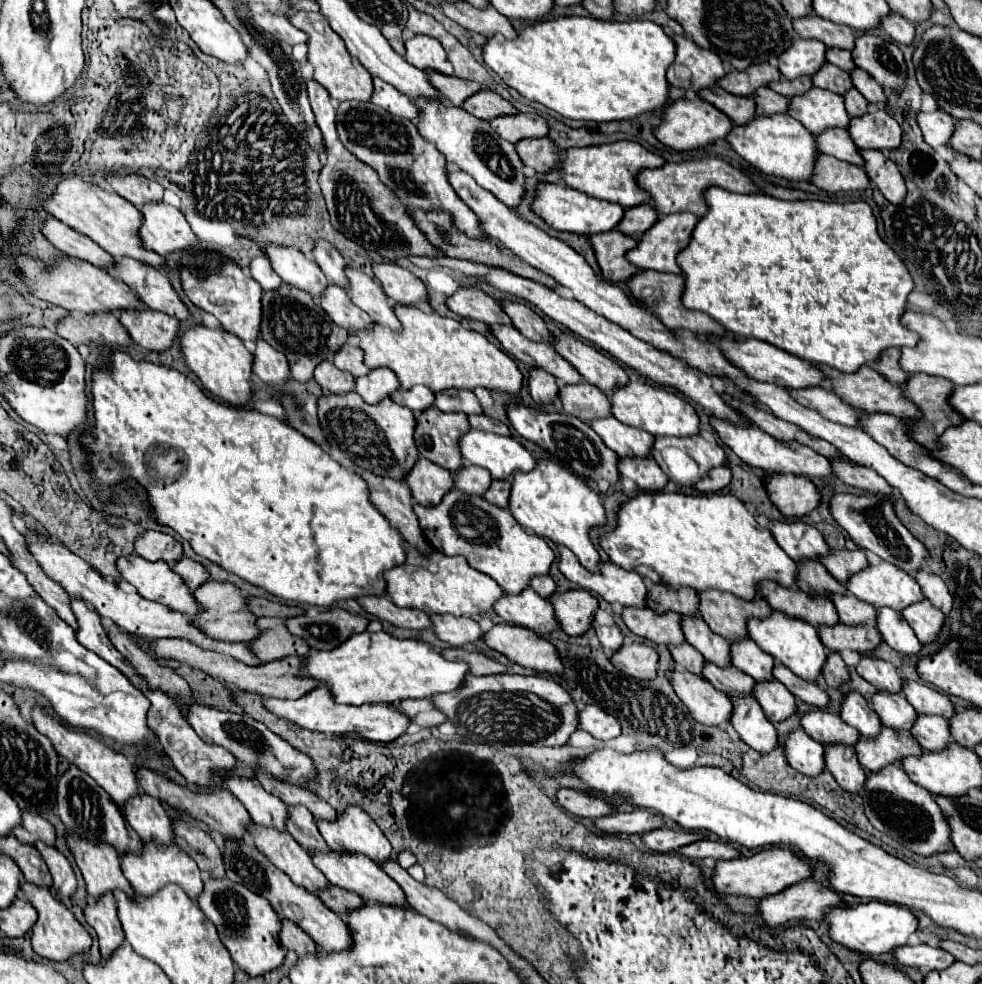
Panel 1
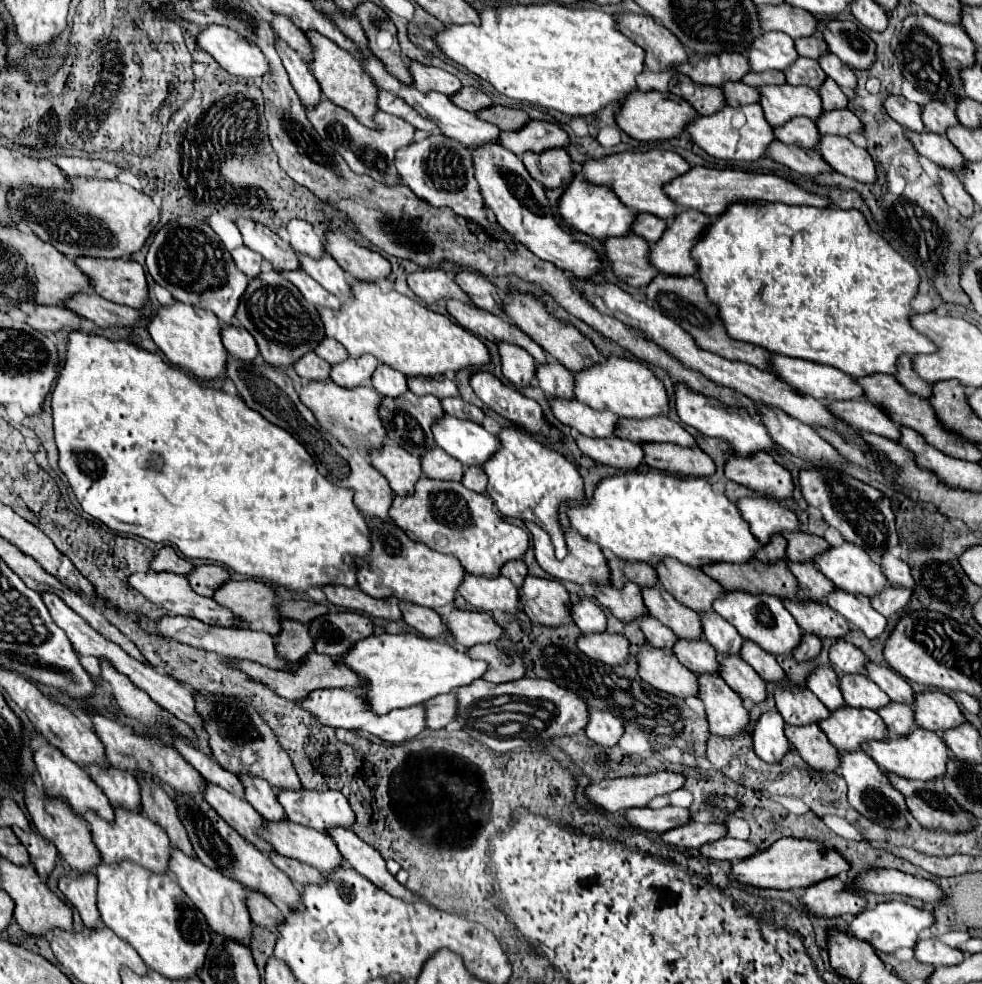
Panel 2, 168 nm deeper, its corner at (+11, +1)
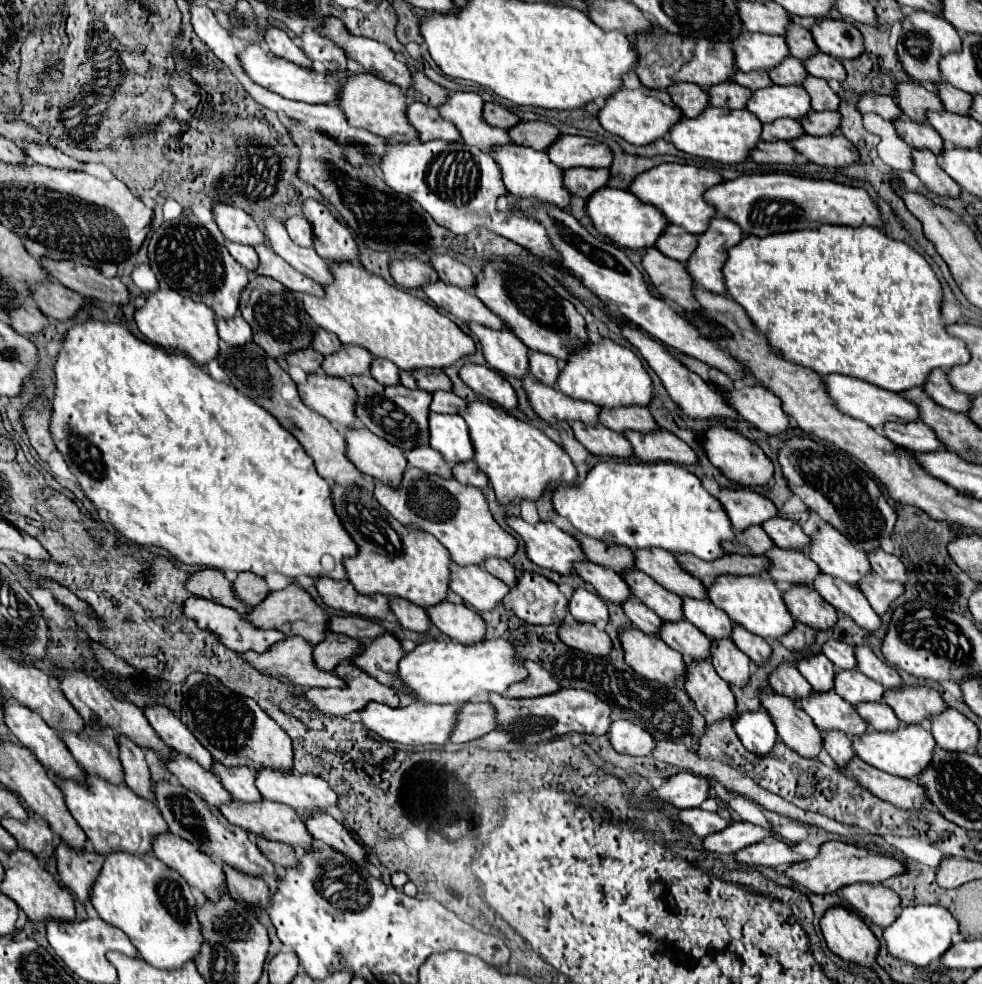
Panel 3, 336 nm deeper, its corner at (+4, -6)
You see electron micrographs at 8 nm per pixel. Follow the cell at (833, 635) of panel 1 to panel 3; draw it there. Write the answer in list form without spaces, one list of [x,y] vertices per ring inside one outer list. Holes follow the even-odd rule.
[[[794,586],[784,594],[784,602],[798,622],[814,630],[828,630],[838,622],[836,610],[814,588]]]

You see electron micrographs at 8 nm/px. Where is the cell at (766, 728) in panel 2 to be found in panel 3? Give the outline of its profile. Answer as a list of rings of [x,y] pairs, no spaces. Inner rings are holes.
[[[764,710],[746,712],[734,718],[732,722],[742,744],[756,756],[766,756],[766,752],[772,752],[772,748],[778,742],[776,726],[772,724],[772,718]]]

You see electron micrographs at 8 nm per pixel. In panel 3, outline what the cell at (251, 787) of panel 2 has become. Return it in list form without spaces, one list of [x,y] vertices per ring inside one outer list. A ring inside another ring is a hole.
[[[214,764],[214,774],[220,778],[220,782],[224,784],[224,788],[228,788],[228,792],[232,792],[232,798],[238,802],[246,802],[246,804],[254,804],[260,802],[260,790],[256,788],[256,772],[252,772],[250,768],[224,768],[222,764]]]

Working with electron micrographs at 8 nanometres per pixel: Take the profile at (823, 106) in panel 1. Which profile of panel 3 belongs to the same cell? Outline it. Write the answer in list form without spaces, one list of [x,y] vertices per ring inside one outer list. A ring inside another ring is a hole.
[[[770,86],[752,92],[748,100],[748,110],[756,114],[764,124],[770,124],[778,118],[796,118],[806,116],[812,106],[808,92],[802,86]]]

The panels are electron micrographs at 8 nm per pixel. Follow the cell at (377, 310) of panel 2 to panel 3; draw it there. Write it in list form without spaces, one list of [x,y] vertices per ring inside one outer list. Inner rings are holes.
[[[332,264],[330,268],[334,284],[326,288],[324,298],[304,296],[304,308],[320,328],[336,334],[344,346],[362,346],[372,356],[394,362],[400,370],[444,370],[476,352],[474,340],[422,298],[390,286],[358,264]]]

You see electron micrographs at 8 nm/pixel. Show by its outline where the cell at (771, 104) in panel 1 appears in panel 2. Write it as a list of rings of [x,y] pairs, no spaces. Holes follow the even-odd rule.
[[[727,81],[721,85],[721,91],[725,95],[725,103],[731,107],[757,103],[757,97],[759,97],[759,91],[755,87],[745,85],[743,81]]]

